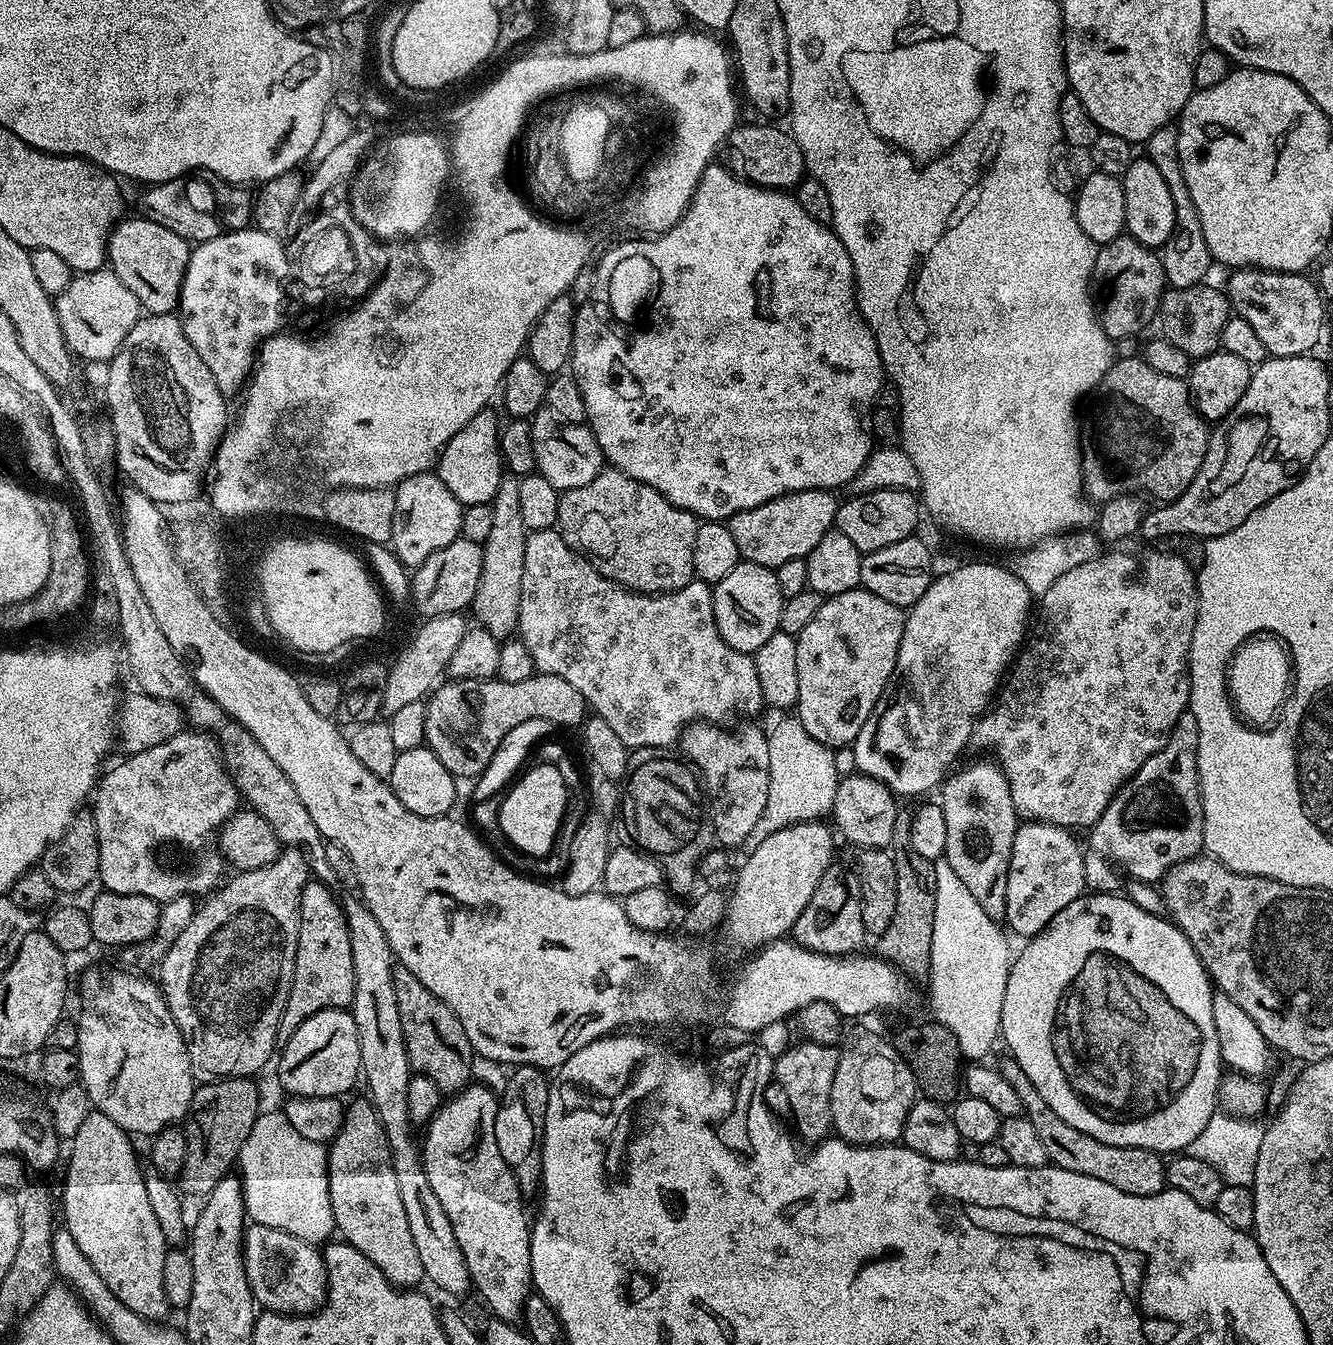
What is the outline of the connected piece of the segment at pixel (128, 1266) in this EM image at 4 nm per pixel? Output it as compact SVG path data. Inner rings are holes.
M92 1110L89 1111L82 1126L78 1132L74 1134L70 1141L72 1153L68 1156L68 1173L64 1176L64 1220L62 1216L63 1227L70 1230L70 1234L74 1236L74 1242L78 1242L78 1250L82 1250L82 1254L86 1254L86 1259L90 1261L90 1266L94 1266L94 1270L98 1270L98 1278L102 1278L102 1282L106 1282L106 1286L114 1295L119 1298L127 1308L134 1310L134 1314L145 1316L148 1320L157 1322L163 1321L164 1315L170 1312L168 1302L164 1299L164 1291L162 1290L162 1262L166 1262L166 1254L169 1245L162 1238L162 1229L158 1227L158 1218L154 1218L154 1210L150 1210L150 1198L146 1198L146 1182L142 1171L142 1164L136 1161L136 1152L132 1149L129 1133L123 1132L114 1122L110 1122L110 1118L106 1118L106 1114Z

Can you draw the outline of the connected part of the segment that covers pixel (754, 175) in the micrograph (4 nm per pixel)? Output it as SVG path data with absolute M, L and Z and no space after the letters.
M775 123L744 124L733 128L726 141L728 160L726 164L737 176L759 184L761 188L792 190L801 180L805 179L804 151L792 136L791 131L775 128Z

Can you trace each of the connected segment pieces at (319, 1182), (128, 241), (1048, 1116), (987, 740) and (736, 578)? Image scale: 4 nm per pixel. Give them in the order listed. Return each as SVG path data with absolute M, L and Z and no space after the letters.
M283 1110L261 1111L254 1126L250 1126L250 1138L240 1151L238 1175L244 1191L244 1210L251 1223L286 1230L286 1234L317 1246L333 1239L336 1223L330 1206L328 1148L302 1138Z
M124 218L108 233L107 267L138 298L141 309L153 316L172 314L180 303L180 291L190 255L189 241L158 222Z
M1005 1060L1002 1075L1006 1082L1010 1082L1010 1086L1014 1086L1018 1098L1022 1098L1024 1115L1030 1122L1034 1122L1034 1130L1038 1133L1042 1147L1046 1149L1049 1165L1070 1170L1074 1174L1086 1174L1086 1178L1098 1178L1098 1182L1107 1182L1109 1186L1114 1186L1114 1190L1122 1190L1126 1194L1153 1196L1164 1191L1166 1160L1161 1153L1134 1146L1110 1146L1106 1142L1098 1142L1098 1138L1090 1138L1090 1134L1082 1134L1082 1130L1074 1130L1070 1122L1062 1122L1062 1118L1058 1118L1058 1114L1054 1114L1054 1110L1046 1106L1042 1094L1034 1090L1034 1082L1026 1078L1015 1060Z
M1107 552L1066 571L1045 593L1038 596L1040 605L1035 605L1034 619L1015 657L1015 667L1007 673L990 711L980 717L972 734L973 745L992 748L991 755L1008 780L1017 817L1028 822L1040 820L1043 824L1056 824L1069 830L1091 829L1112 801L1112 795L1139 770L1146 758L1162 750L1178 718L1189 711L1188 655L1196 621L1196 573L1193 565L1188 565L1182 557L1172 552L1148 552L1141 560L1128 552Z
M741 562L737 568L730 570L730 574L726 574L726 578L722 578L722 582L715 584L712 590L712 601L718 634L722 634L728 648L754 654L762 646L762 642L766 642L766 638L780 631L779 616L782 614L786 598L778 590L778 578L771 568Z

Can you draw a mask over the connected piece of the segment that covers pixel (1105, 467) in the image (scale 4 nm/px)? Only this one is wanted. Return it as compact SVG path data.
M1139 355L1128 356L1112 363L1091 400L1093 414L1100 417L1082 436L1083 495L1092 502L1137 494L1153 496L1156 502L1178 499L1194 482L1202 458L1206 458L1210 435L1209 425L1192 403L1187 383L1150 370Z

